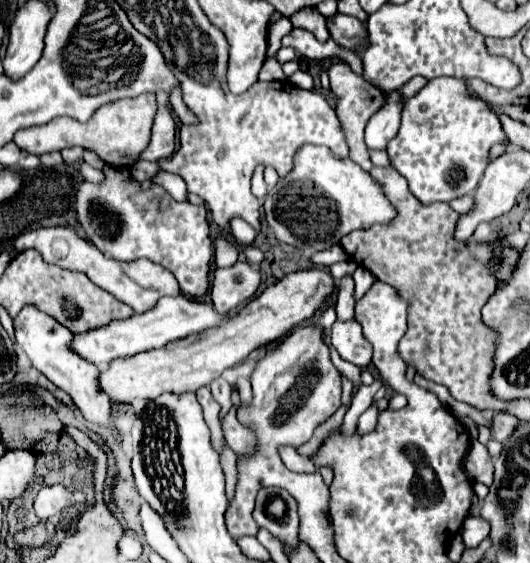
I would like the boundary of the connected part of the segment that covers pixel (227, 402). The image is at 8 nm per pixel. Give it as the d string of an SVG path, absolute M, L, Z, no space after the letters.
M220 377L211 383L211 392L216 401L221 405L219 420L222 423L222 419L232 407L231 385Z

